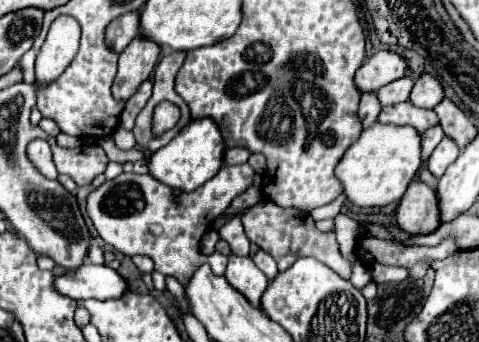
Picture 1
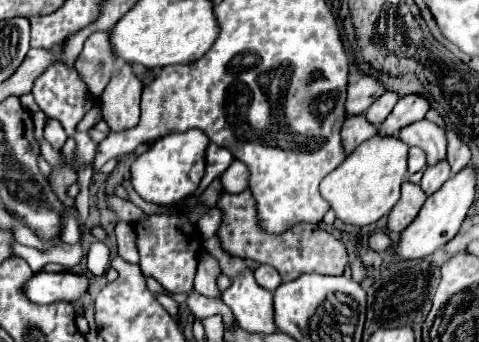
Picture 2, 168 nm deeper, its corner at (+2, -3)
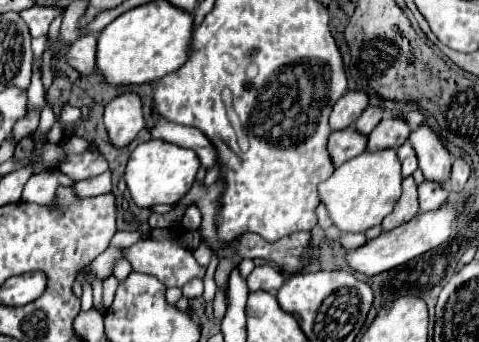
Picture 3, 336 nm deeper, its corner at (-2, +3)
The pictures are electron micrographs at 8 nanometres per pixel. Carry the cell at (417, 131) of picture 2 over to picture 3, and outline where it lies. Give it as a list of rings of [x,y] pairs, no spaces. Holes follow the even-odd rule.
[[[422,125],[410,133],[408,143],[414,147],[414,151],[418,155],[418,165],[422,169],[424,177],[430,181],[446,183],[450,177],[452,155],[448,153],[440,135],[432,127]]]

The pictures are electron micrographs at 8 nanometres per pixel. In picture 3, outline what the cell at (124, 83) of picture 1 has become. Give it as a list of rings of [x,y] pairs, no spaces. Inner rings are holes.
[[[134,91],[116,95],[106,105],[104,125],[114,145],[120,145],[120,147],[128,145],[138,135],[138,131],[146,125],[140,95]]]

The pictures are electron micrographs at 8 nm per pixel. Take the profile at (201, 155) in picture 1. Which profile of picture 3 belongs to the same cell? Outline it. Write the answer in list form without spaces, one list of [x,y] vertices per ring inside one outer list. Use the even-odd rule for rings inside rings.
[[[150,139],[146,143],[140,143],[130,153],[124,179],[138,207],[152,207],[158,203],[176,205],[194,185],[198,169],[200,169],[200,161],[192,149],[180,147],[176,143],[160,141],[160,139]]]

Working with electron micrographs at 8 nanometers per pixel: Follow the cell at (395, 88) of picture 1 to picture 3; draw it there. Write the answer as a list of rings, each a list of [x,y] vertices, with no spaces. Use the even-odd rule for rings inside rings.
[[[368,107],[358,119],[356,119],[356,129],[364,135],[368,135],[384,117],[384,107]]]

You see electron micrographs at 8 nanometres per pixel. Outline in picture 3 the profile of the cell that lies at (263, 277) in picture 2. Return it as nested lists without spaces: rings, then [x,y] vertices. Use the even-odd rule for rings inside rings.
[[[262,265],[262,267],[256,267],[250,275],[248,275],[248,289],[250,291],[270,291],[270,293],[276,293],[282,283],[284,283],[284,277],[280,271],[276,271],[274,267],[270,265]]]

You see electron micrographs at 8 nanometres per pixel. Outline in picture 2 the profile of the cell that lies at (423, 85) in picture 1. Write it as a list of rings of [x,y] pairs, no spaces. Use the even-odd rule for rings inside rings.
[[[420,95],[402,97],[392,109],[392,113],[388,115],[388,119],[378,127],[378,135],[396,137],[400,129],[424,119],[428,109],[430,109],[430,103],[426,97],[420,97]]]

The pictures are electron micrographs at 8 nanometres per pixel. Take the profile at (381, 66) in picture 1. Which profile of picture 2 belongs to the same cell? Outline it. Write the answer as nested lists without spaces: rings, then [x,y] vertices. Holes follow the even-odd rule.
[[[362,77],[360,81],[352,83],[348,87],[348,97],[346,97],[346,117],[364,115],[364,111],[382,93],[384,93],[384,87],[376,79],[372,79],[372,77]]]

